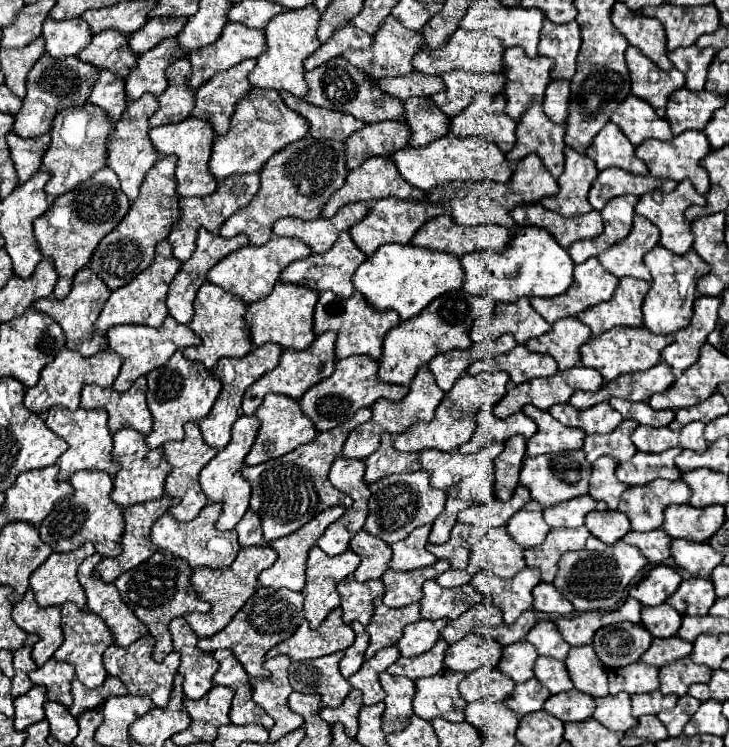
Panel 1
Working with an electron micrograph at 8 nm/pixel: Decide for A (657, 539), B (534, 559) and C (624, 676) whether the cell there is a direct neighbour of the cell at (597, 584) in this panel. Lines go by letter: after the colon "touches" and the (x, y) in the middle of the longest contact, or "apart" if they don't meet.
A: touches (636, 548)
B: touches (564, 553)
C: apart

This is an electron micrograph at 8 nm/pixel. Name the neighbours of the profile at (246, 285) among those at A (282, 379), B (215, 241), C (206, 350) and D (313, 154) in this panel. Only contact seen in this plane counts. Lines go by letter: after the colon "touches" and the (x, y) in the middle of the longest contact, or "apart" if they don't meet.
A: apart
B: touches (223, 258)
C: touches (228, 292)
D: touches (261, 244)

